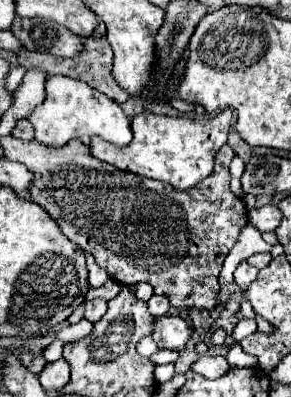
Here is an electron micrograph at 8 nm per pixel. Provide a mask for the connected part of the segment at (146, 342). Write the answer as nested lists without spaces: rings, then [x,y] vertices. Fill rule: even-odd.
[[[145,336],[145,338],[137,344],[137,352],[139,352],[141,356],[145,356],[145,358],[149,358],[155,350],[159,350],[159,348],[157,348],[157,344],[153,342],[151,336]]]

